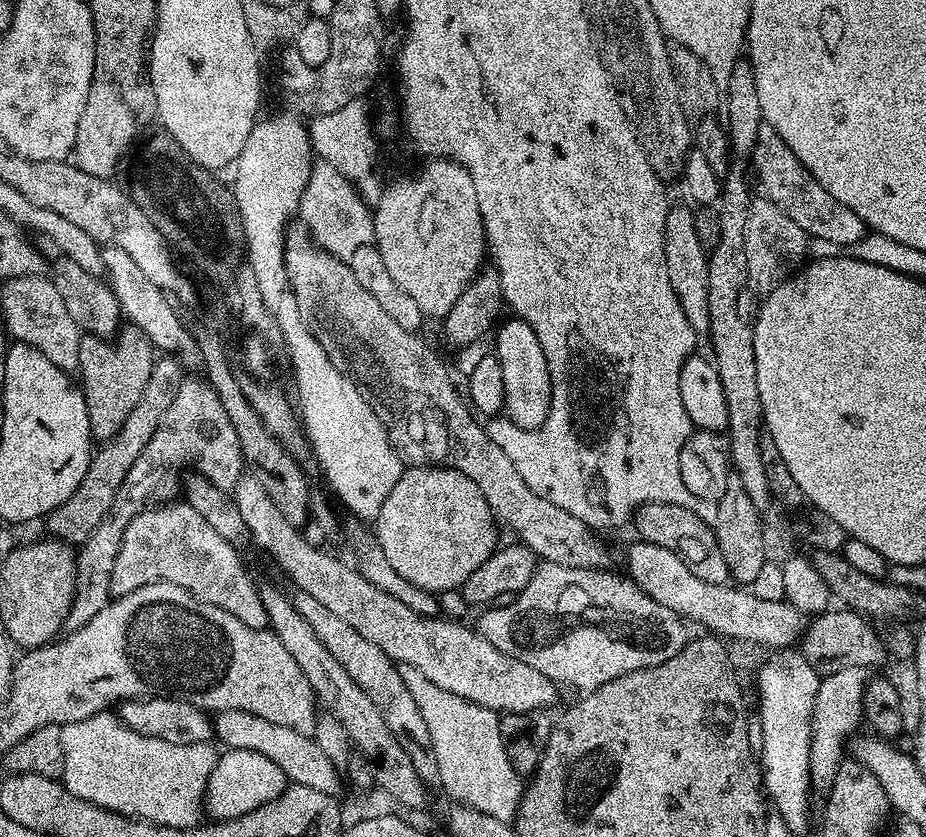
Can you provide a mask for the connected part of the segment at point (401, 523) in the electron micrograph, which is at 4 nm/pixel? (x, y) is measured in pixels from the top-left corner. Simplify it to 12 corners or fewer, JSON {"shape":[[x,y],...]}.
{"shape":[[405,467],[374,539],[394,570],[459,589],[498,547],[482,490]]}

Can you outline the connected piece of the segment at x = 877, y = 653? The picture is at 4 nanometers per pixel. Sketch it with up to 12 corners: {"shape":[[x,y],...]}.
{"shape":[[819,613],[802,655],[821,674],[886,660],[869,617]]}

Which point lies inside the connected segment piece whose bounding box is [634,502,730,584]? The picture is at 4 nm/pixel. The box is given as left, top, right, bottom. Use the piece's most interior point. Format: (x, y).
(673, 527)

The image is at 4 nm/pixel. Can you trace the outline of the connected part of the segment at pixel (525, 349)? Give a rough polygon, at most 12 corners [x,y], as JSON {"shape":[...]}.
{"shape":[[505,319],[494,332],[503,415],[534,430],[550,414],[552,372],[538,334]]}

